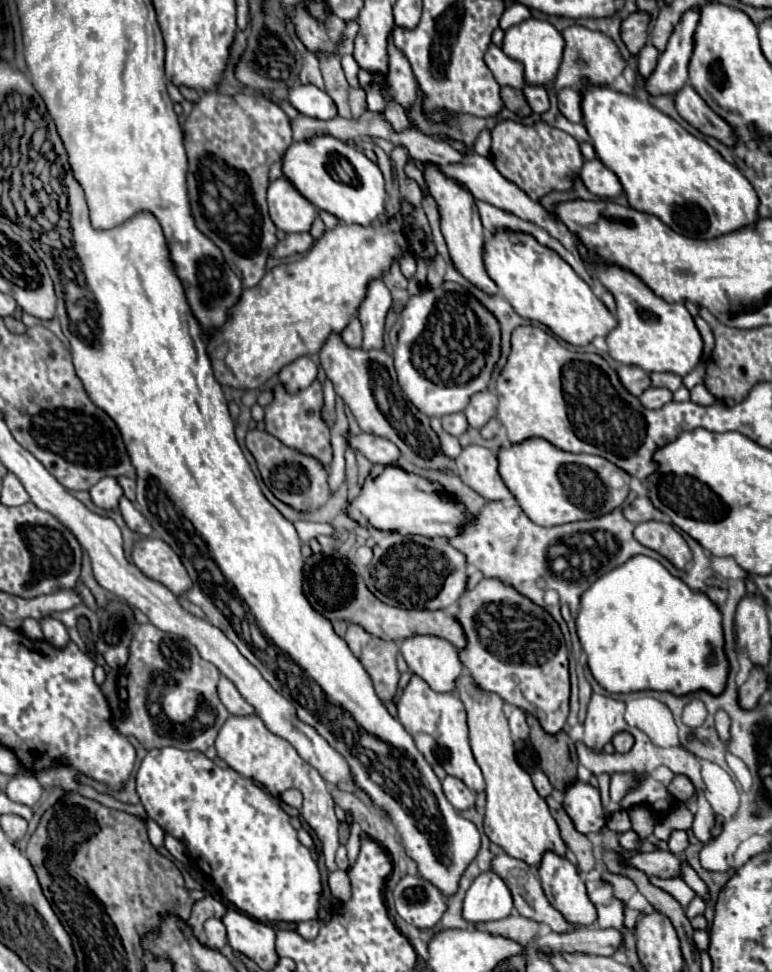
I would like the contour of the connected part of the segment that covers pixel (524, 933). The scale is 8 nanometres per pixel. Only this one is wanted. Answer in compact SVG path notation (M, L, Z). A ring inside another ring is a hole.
M509 916L497 922L485 922L485 924L477 924L475 930L485 930L493 936L505 936L513 942L517 942L519 946L527 946L529 942L535 940L535 934L539 930L537 922L523 918L523 916Z

